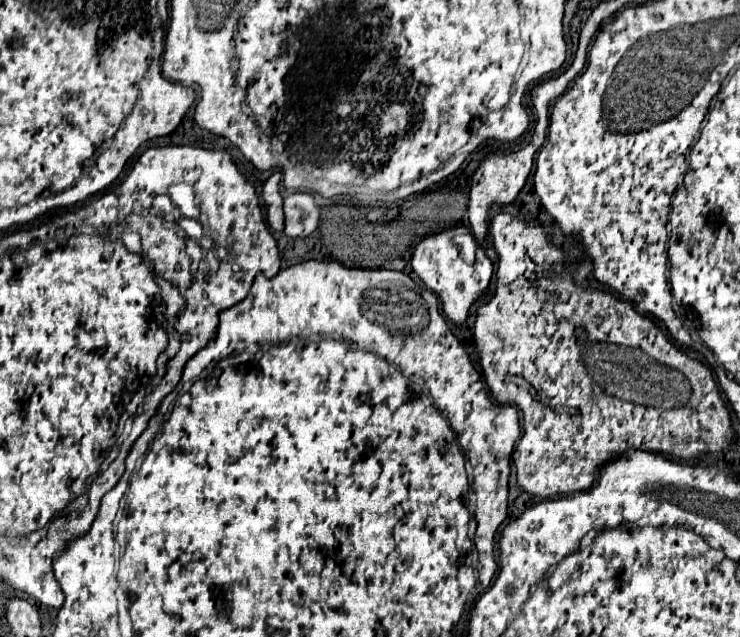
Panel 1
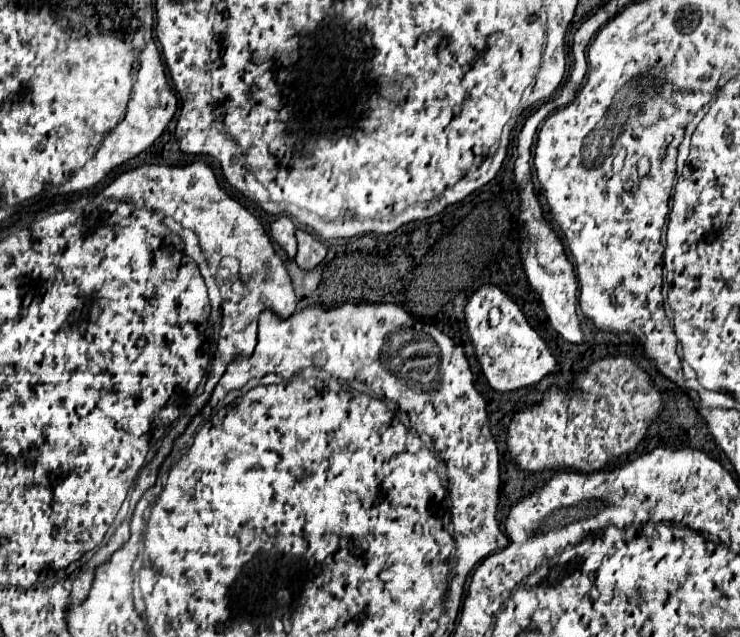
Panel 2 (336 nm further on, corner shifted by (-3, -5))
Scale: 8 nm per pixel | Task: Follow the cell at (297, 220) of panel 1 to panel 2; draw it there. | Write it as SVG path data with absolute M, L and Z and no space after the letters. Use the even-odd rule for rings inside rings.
M297 229L297 241L299 241L299 251L297 251L297 265L303 269L303 271L311 271L315 269L327 255L327 247L323 243L319 243L315 239L315 235L303 231L303 229Z

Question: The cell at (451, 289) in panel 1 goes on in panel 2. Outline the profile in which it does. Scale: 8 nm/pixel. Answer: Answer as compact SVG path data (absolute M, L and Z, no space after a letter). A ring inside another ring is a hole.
M497 285L479 287L465 305L467 329L479 359L479 365L495 391L517 391L537 385L545 375L559 373L561 367L549 353L545 341L529 327L521 309Z

